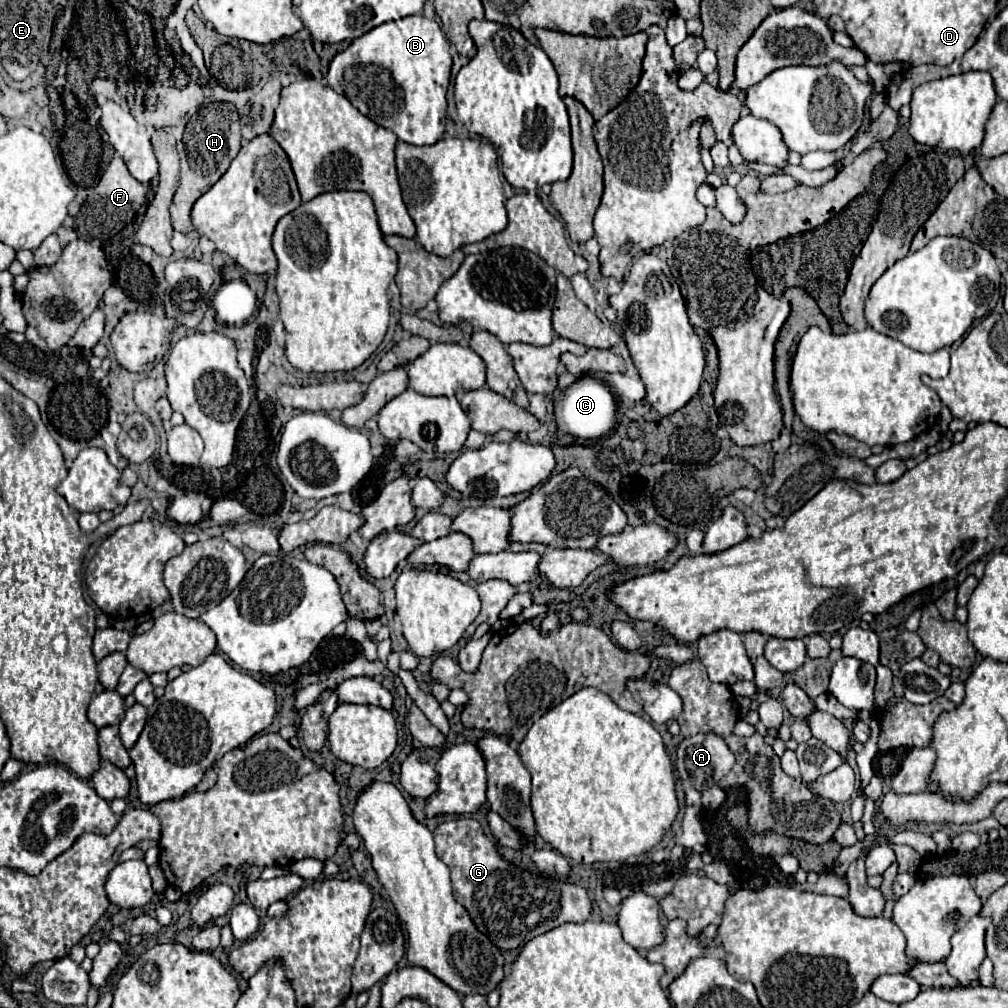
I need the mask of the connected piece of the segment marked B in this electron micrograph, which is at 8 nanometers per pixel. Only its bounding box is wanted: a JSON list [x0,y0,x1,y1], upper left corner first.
[326,13,450,145]

